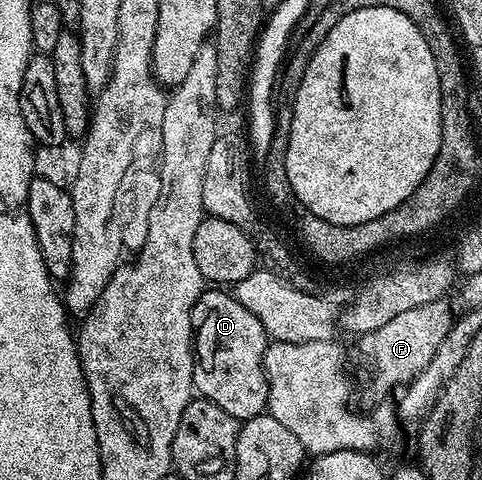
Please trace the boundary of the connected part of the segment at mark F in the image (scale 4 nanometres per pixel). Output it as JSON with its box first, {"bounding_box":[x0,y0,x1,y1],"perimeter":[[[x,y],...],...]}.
{"bounding_box":[358,299,452,393],"perimeter":[[[443,299],[424,303],[424,307],[412,307],[412,311],[404,311],[396,315],[384,327],[371,333],[361,334],[358,347],[362,357],[370,364],[374,372],[374,389],[378,393],[386,393],[389,389],[407,386],[419,373],[432,363],[432,355],[444,343],[444,335],[448,335],[452,324],[449,300]]]}

